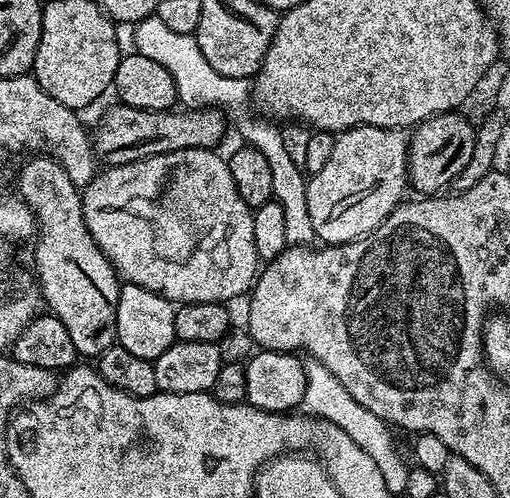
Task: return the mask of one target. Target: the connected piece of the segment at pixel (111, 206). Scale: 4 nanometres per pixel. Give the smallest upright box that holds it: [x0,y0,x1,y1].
[81,149,259,305]

